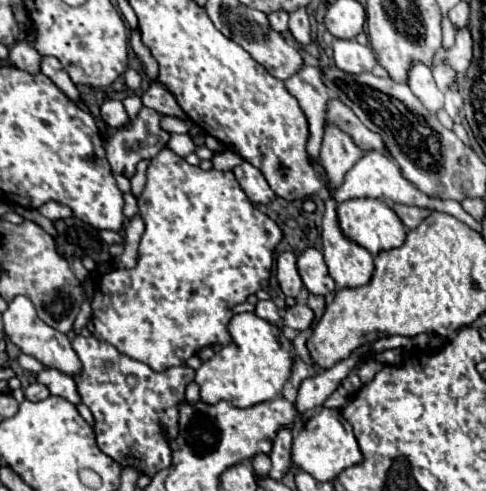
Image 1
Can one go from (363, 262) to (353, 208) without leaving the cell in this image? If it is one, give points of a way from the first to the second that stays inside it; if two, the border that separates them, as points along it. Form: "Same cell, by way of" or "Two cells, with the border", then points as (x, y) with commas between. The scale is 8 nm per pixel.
Two cells, with the border (337, 204), (338, 225), (342, 233), (350, 241), (361, 245), (374, 256)

